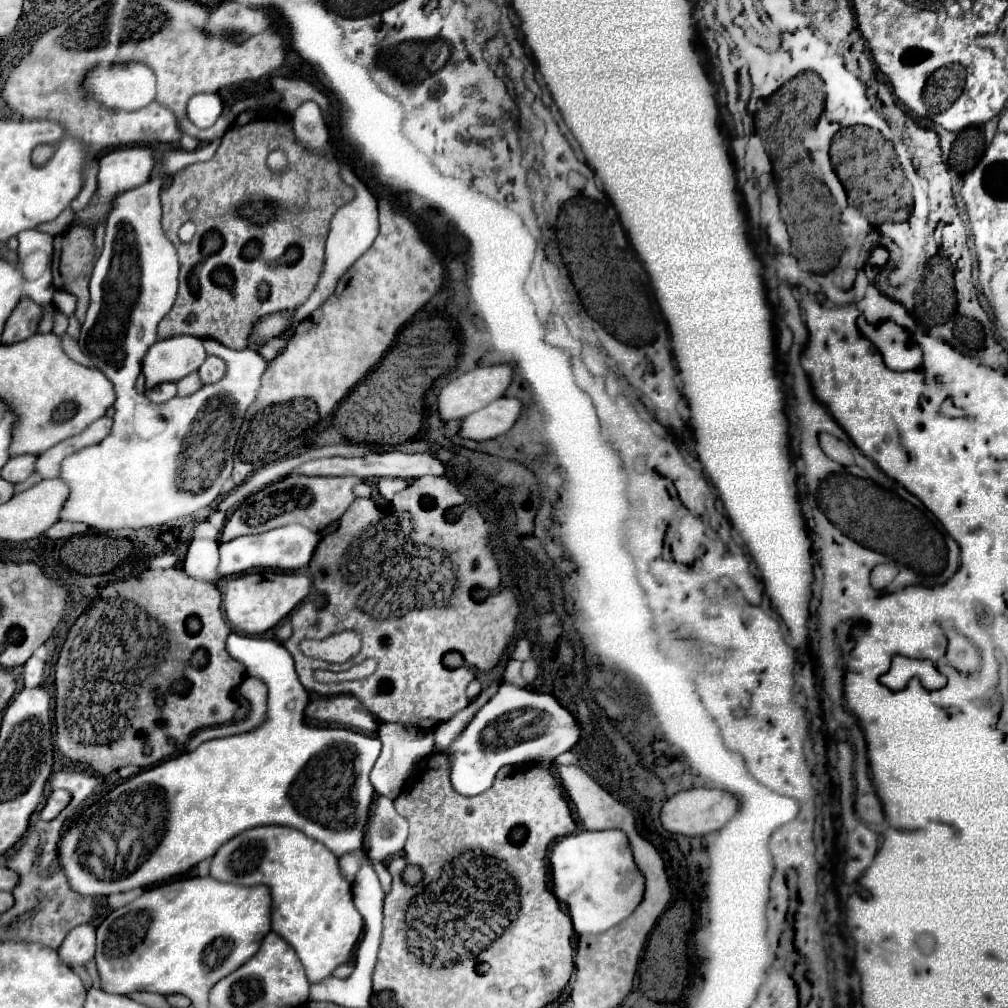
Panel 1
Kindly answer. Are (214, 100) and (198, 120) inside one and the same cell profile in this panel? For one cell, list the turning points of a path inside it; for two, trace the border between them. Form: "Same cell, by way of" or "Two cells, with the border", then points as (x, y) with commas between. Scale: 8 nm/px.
Same cell, by way of (204, 110)

